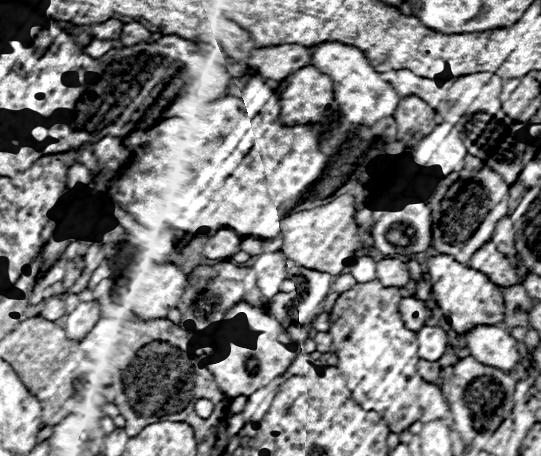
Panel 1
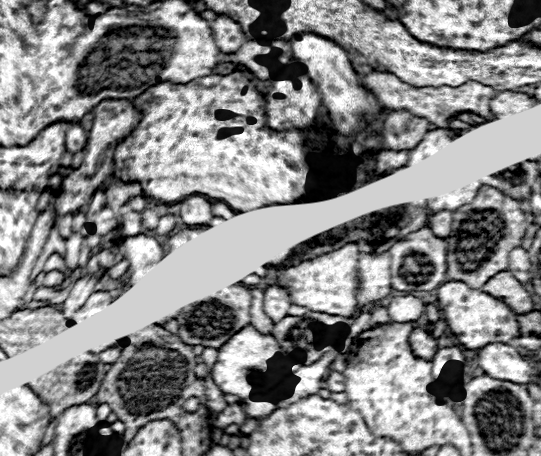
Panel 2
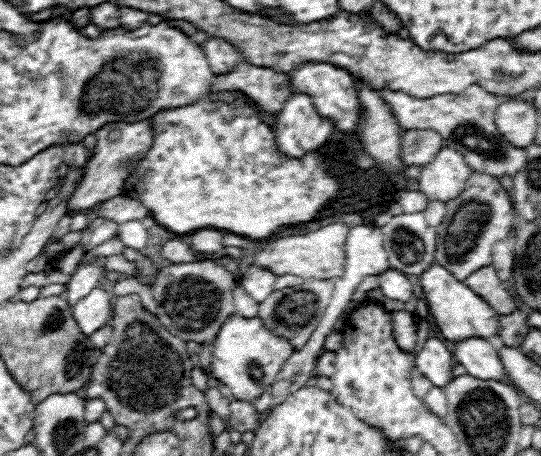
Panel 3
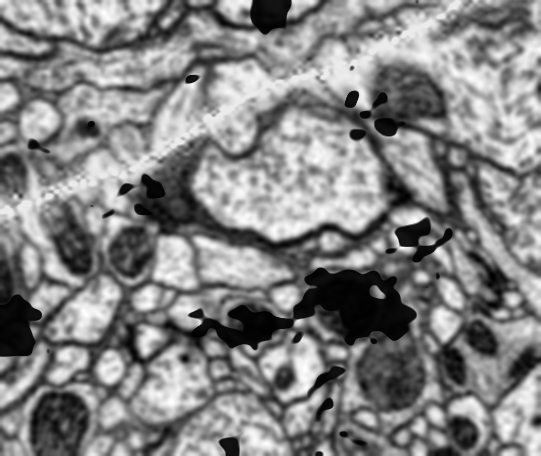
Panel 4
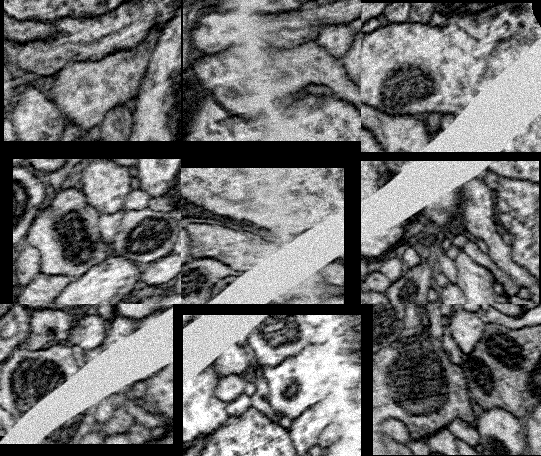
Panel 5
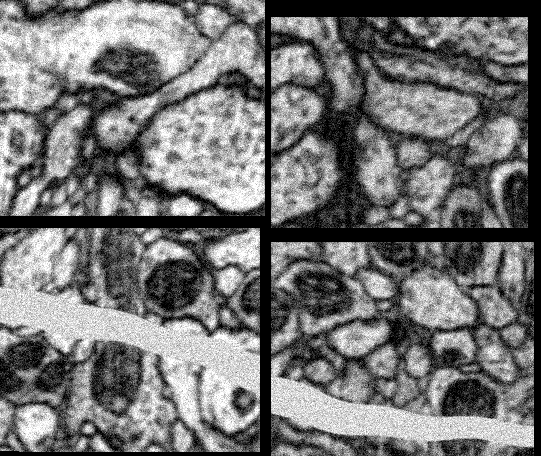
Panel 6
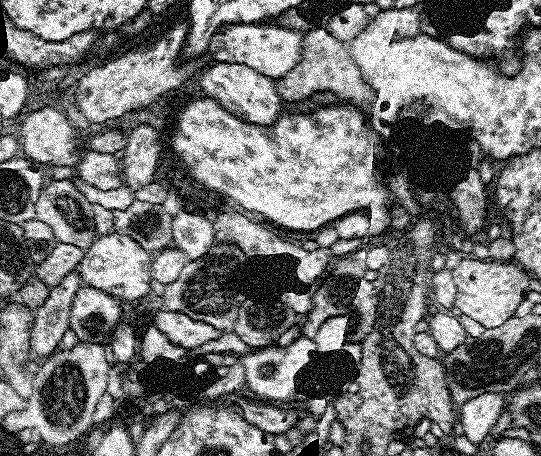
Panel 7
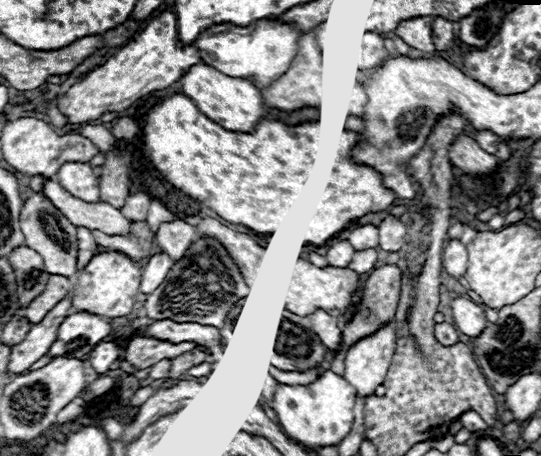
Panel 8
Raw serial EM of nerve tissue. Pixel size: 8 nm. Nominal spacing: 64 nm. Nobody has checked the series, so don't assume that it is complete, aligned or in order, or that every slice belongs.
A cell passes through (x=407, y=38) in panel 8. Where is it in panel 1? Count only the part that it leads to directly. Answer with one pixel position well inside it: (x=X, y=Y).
(x=133, y=34)

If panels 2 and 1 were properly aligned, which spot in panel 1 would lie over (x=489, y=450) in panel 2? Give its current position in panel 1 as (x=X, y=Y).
(x=472, y=434)

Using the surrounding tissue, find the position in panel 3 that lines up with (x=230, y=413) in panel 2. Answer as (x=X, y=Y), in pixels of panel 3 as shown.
(x=236, y=416)

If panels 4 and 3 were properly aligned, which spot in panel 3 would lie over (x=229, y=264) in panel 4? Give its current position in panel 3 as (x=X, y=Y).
(x=309, y=253)

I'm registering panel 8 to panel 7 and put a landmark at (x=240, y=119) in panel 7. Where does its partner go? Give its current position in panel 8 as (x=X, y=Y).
(x=216, y=126)

